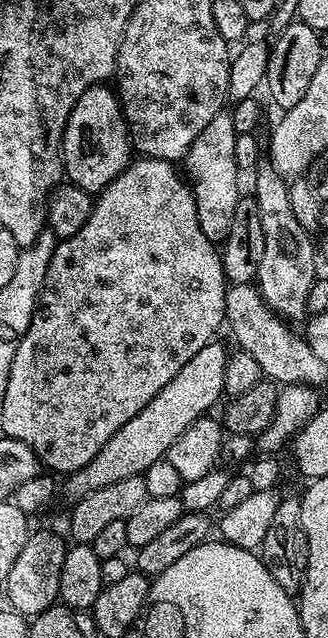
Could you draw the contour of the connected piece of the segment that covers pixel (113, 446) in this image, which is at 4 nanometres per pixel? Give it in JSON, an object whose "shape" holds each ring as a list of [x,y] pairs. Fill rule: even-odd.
{"shape":[[[213,343],[202,347],[130,423],[122,423],[110,439],[106,439],[106,447],[86,463],[78,471],[67,474],[65,483],[62,485],[62,493],[69,497],[69,502],[75,503],[81,501],[90,491],[98,491],[98,487],[110,487],[110,483],[119,483],[122,479],[131,477],[143,477],[144,473],[150,467],[150,463],[158,463],[165,460],[168,455],[168,449],[194,423],[199,417],[205,416],[216,405],[219,397],[225,396],[224,380],[226,379],[226,363],[228,362],[229,350],[224,350],[220,343]]]}

